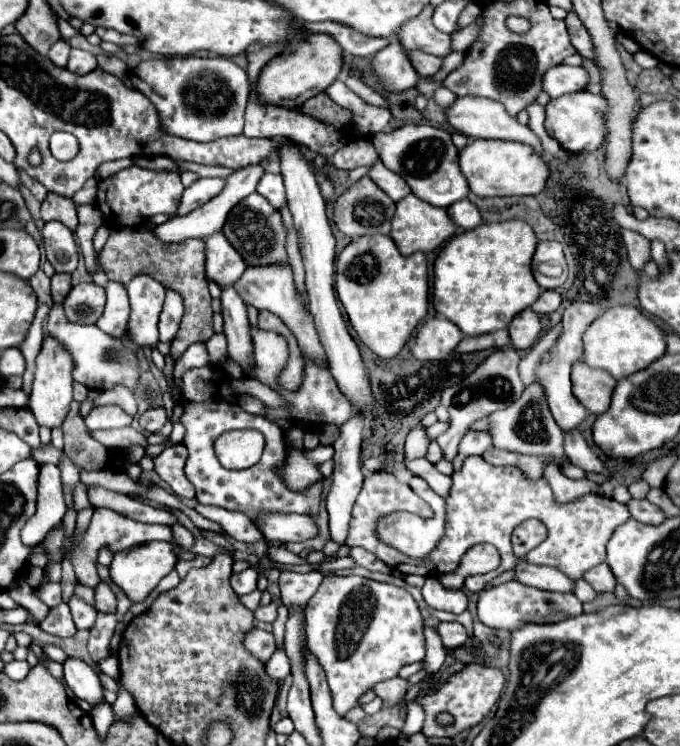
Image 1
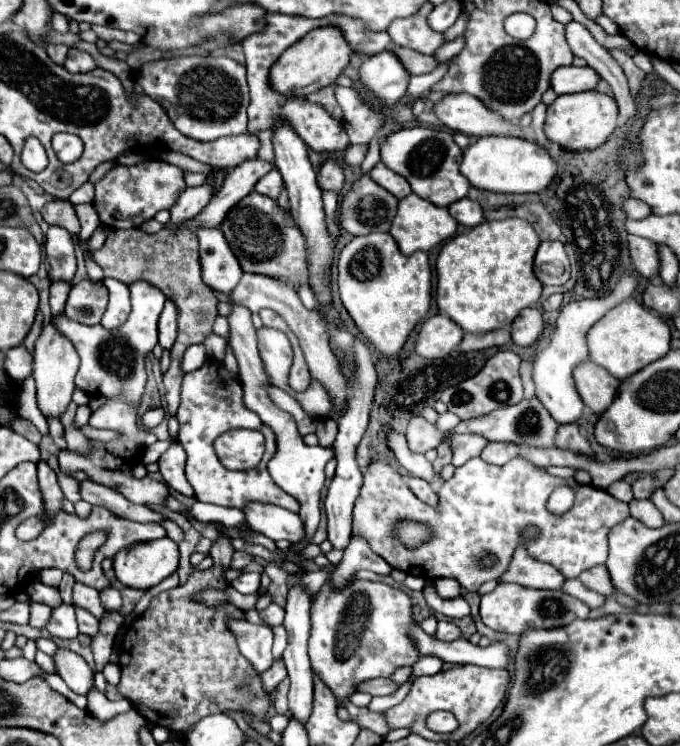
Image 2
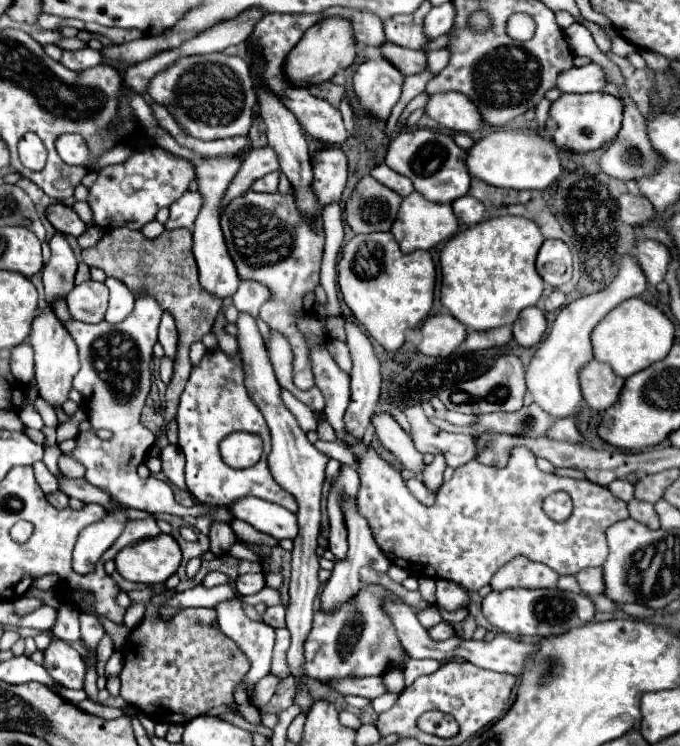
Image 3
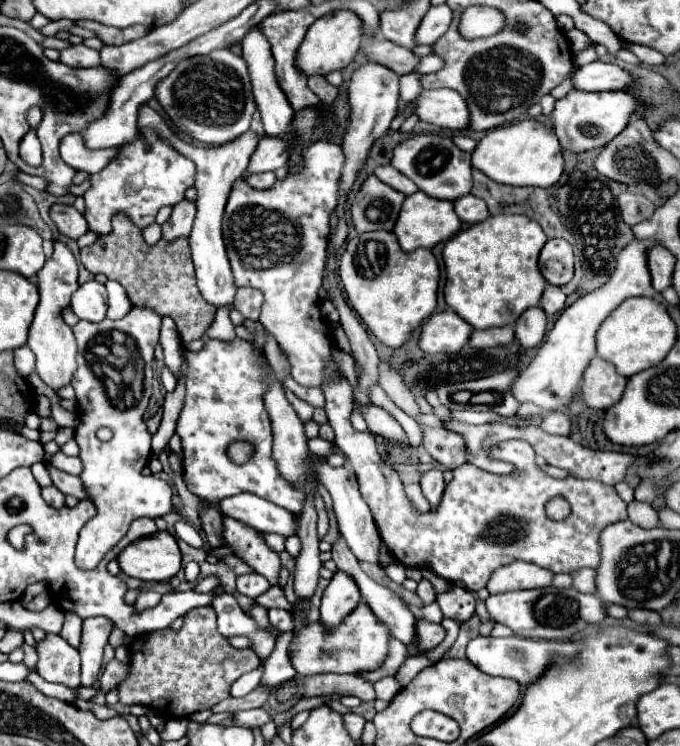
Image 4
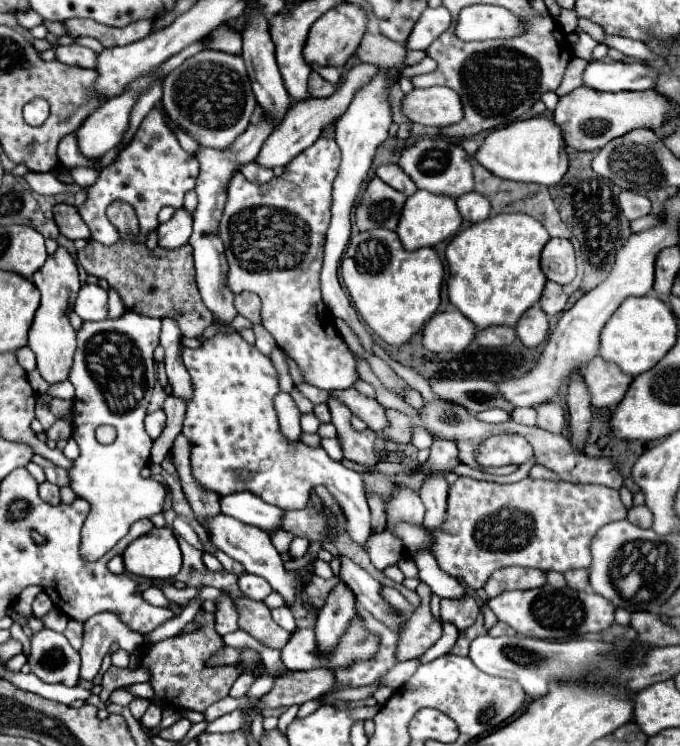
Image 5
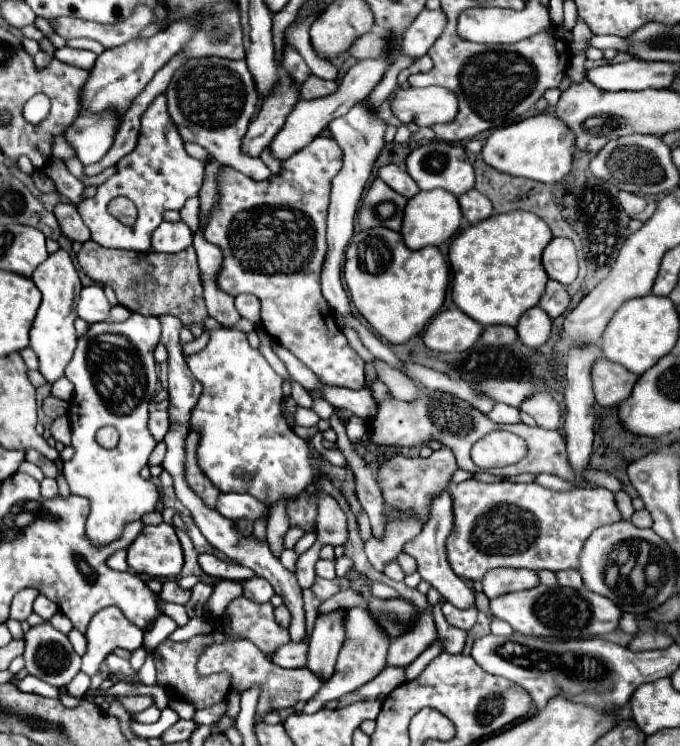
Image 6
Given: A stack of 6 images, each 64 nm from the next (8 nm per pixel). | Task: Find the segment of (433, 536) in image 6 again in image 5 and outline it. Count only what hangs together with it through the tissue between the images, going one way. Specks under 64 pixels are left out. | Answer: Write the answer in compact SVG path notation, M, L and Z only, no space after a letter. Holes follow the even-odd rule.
M430 476L424 480L424 486L420 490L420 498L426 506L426 518L424 528L428 532L434 532L444 524L446 520L446 500L448 500L448 484L442 476ZM424 548L420 552L412 552L412 558L418 566L418 576L422 582L426 582L434 594L440 598L450 598L450 600L460 600L468 594L468 590L454 578L448 576L438 564L436 556L432 556L432 548Z

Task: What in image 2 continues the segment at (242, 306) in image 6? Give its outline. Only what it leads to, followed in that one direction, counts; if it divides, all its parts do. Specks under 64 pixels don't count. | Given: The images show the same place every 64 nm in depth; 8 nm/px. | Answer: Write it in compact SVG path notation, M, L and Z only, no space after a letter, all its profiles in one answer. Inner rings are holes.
M244 274L240 284L234 288L232 292L232 300L240 306L246 306L250 312L258 312L262 308L272 308L276 310L278 314L282 314L282 318L288 322L290 330L298 336L300 340L300 346L302 346L302 352L306 356L306 362L310 366L310 374L314 380L318 380L326 392L330 394L332 398L332 412L330 416L332 418L338 418L340 416L340 410L346 406L346 398L348 398L348 380L346 376L342 374L340 370L340 364L336 360L336 356L332 354L330 350L330 344L328 344L328 328L326 328L326 322L322 320L322 316L318 312L312 312L312 310L306 310L304 304L300 302L298 294L282 284L280 280L272 280L268 276L258 276L258 274Z

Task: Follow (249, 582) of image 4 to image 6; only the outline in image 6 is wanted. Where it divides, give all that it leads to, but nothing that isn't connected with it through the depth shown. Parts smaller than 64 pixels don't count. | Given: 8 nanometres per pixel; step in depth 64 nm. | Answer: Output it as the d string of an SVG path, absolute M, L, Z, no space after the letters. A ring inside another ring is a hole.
M252 578L252 580L246 580L244 582L244 596L248 600L254 600L254 602L270 602L270 598L274 596L274 588L268 584L268 580L264 578Z

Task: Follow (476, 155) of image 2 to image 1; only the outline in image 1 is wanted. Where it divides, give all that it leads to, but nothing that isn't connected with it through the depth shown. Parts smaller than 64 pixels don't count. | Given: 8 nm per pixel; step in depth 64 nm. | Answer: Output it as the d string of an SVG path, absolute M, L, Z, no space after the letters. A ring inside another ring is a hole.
M474 140L460 150L460 170L476 196L528 196L544 190L550 168L528 144L512 140Z

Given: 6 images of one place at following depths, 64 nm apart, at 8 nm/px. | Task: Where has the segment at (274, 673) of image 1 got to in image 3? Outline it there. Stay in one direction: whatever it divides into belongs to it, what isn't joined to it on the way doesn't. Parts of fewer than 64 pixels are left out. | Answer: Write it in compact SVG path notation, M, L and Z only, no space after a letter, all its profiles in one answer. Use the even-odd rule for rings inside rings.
M272 674L264 676L264 678L256 684L256 688L252 690L252 696L248 698L248 704L254 706L254 708L258 708L258 710L264 708L264 706L270 702L270 698L272 698L272 694L274 694L278 682L280 682L280 680L274 678Z

